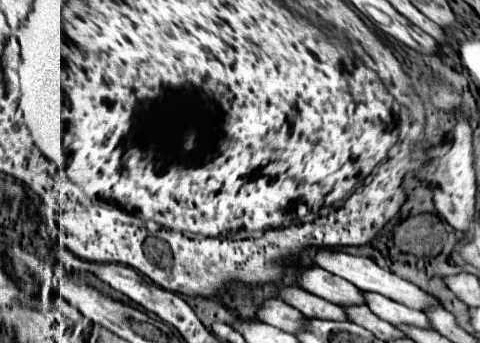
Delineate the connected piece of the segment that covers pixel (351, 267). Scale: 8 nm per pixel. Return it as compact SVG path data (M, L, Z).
M317 250L317 256L315 256L315 264L329 270L331 274L337 274L337 276L343 276L345 280L353 282L357 288L361 290L369 290L369 292L379 292L399 304L405 304L409 308L415 308L415 310L429 310L429 308L443 308L441 300L435 298L433 294L421 290L417 284L409 282L409 280L403 280L401 276L377 266L371 258L363 258L363 256L351 256L351 254L345 254L345 252L335 252L335 250Z

